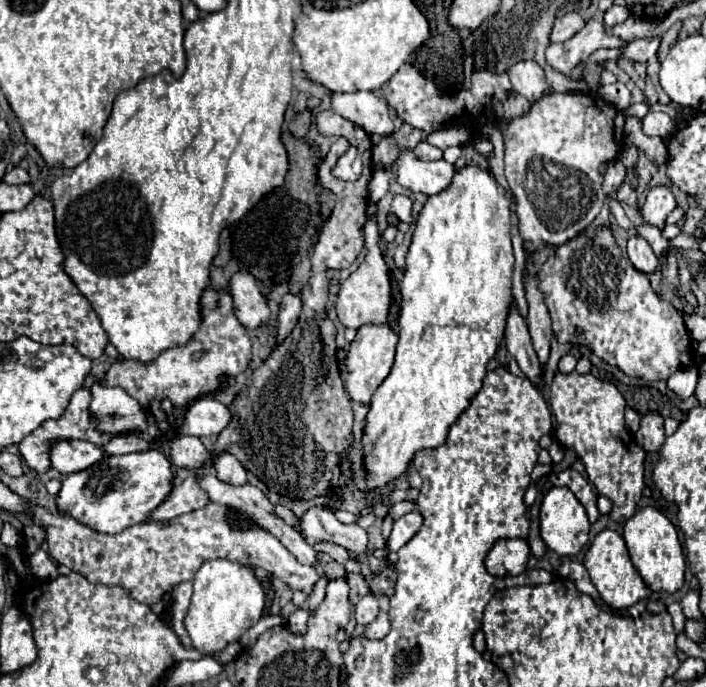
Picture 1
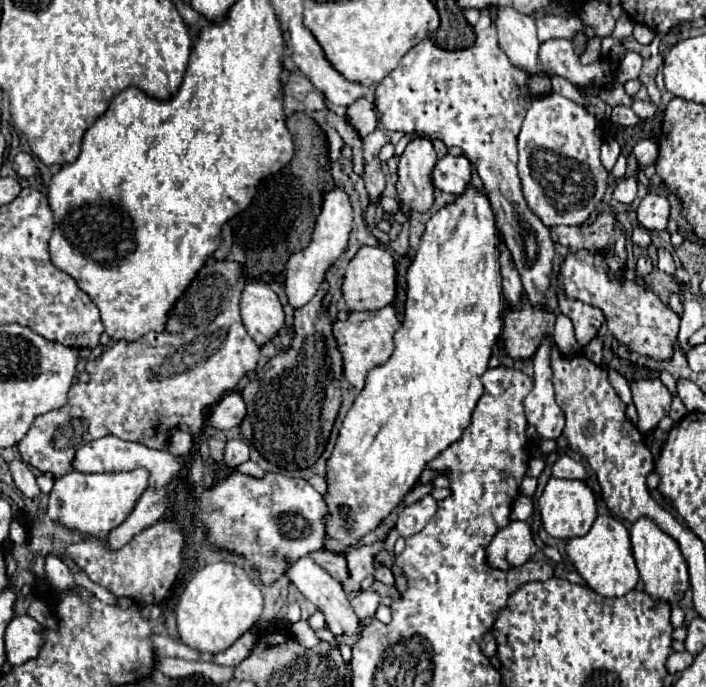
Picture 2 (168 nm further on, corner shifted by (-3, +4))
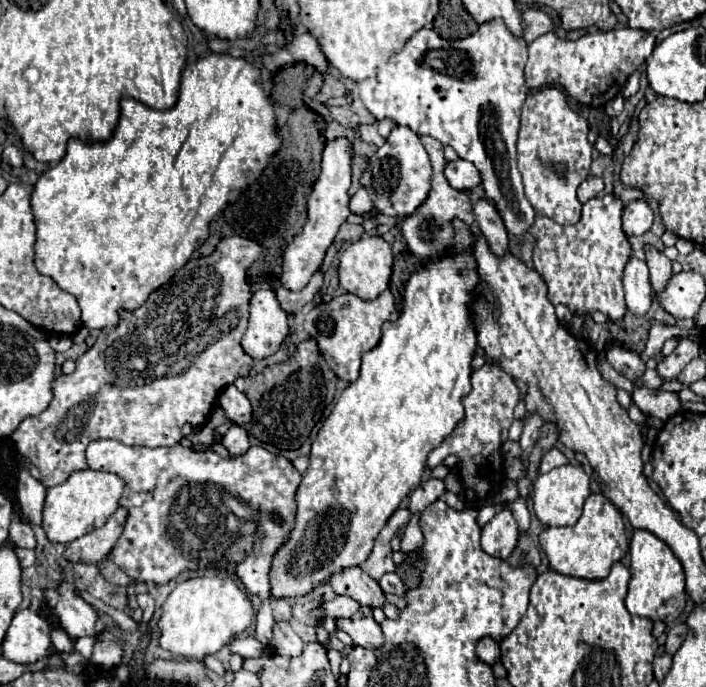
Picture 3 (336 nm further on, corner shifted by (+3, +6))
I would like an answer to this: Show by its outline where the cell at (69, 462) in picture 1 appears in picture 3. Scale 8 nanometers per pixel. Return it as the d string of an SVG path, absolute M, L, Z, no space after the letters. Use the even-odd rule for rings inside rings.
M94 440L86 448L86 460L92 470L114 472L126 482L126 490L118 504L128 510L128 516L124 532L110 550L108 560L136 584L146 586L162 586L184 570L224 568L228 572L234 572L242 580L246 592L262 600L256 616L256 638L266 646L272 640L274 626L272 610L268 606L268 572L276 548L280 548L280 544L284 544L284 540L288 540L292 532L292 524L296 518L294 494L302 480L302 474L292 466L292 462L284 456L268 452L262 446L250 446L250 450L240 456L220 458L214 450L194 450L184 448L182 444L146 448L126 446L118 440Z

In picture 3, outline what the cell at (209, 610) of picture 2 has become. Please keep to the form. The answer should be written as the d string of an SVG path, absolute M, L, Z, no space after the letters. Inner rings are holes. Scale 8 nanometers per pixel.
M216 568L187 570L167 585L148 586L147 591L155 597L155 612L149 626L152 632L160 628L160 646L176 656L200 660L206 654L216 654L254 620L250 598L238 586L234 574Z

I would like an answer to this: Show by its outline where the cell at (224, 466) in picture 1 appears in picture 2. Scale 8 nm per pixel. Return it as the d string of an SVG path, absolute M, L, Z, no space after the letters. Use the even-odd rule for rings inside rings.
M228 440L224 448L224 464L228 468L236 468L248 460L248 446L242 440Z

